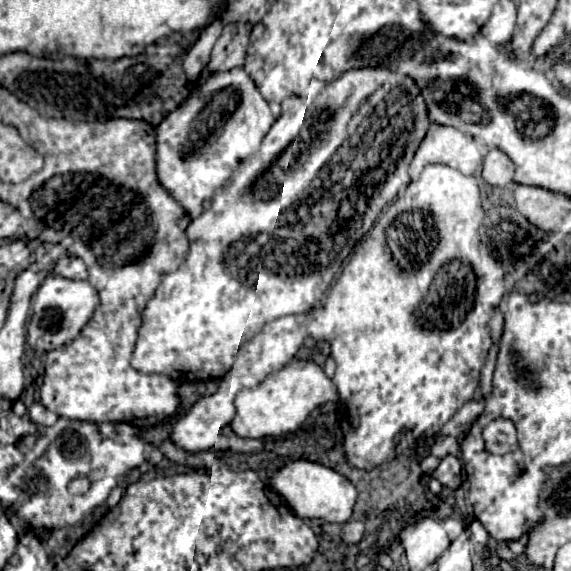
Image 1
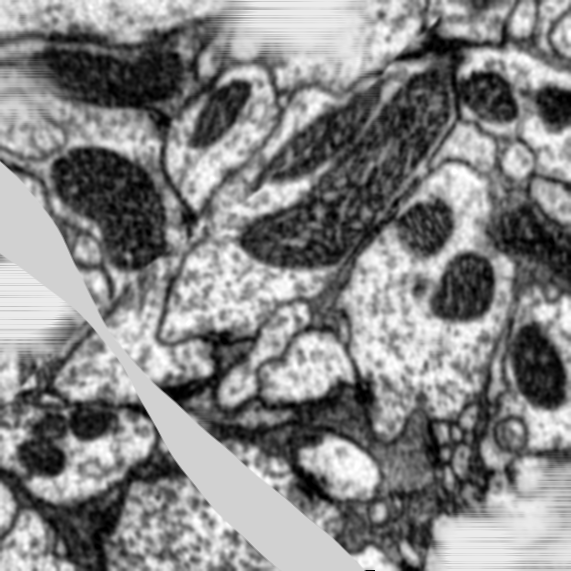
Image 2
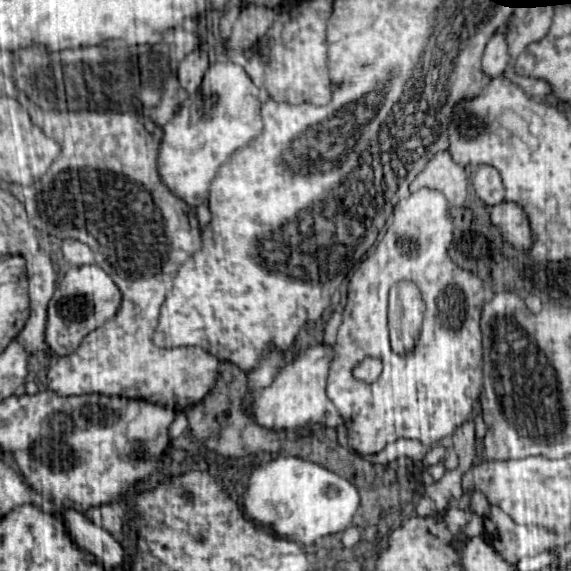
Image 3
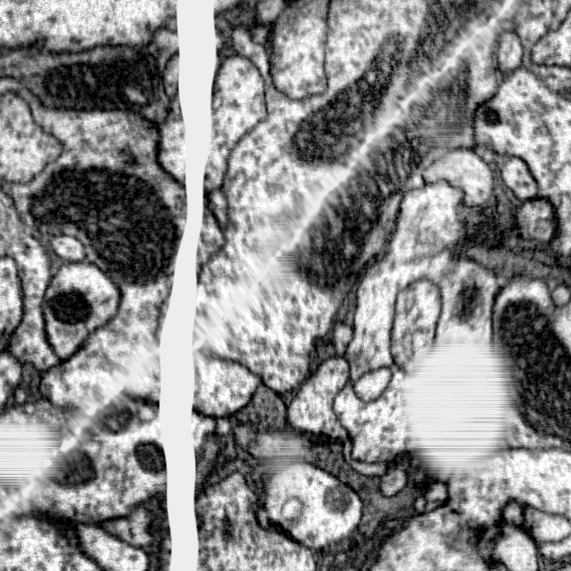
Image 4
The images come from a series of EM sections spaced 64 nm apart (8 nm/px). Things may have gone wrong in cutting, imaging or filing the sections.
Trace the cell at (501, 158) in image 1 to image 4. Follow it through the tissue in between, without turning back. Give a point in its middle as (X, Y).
(516, 174)

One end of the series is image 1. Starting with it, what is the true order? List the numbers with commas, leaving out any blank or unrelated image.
1, 2, 3, 4

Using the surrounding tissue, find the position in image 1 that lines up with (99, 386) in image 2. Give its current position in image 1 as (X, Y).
(84, 399)

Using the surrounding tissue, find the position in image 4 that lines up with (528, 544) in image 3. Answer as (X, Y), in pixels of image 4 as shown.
(553, 529)

